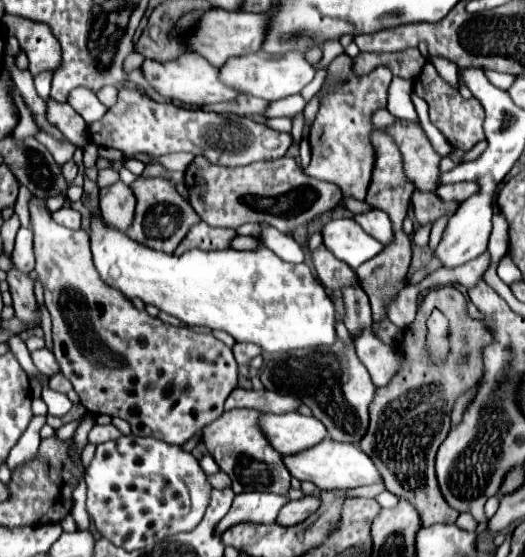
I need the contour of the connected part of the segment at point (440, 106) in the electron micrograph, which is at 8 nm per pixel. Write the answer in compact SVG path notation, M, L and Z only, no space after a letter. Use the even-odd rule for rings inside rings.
M426 63L422 73L420 73L420 83L418 79L414 81L414 93L422 99L426 99L428 107L430 107L430 121L434 127L438 127L438 131L446 137L446 141L454 147L454 149L462 149L468 151L472 149L478 141L484 139L484 107L480 101L474 99L464 99L456 89L452 89L434 69L432 63Z

